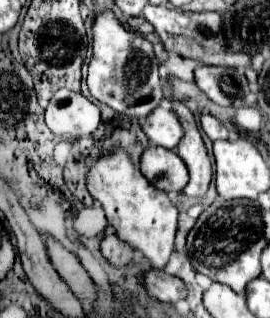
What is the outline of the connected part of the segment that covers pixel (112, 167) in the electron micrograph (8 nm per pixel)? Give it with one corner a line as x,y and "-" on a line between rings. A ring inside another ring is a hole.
123,150
103,154
99,158
99,162
89,172
87,188
91,196
101,202
109,224
117,230
117,236
131,248
143,252
153,268
163,270
175,248
177,232
177,208
171,204
169,196
151,186
147,178
135,170
127,152

